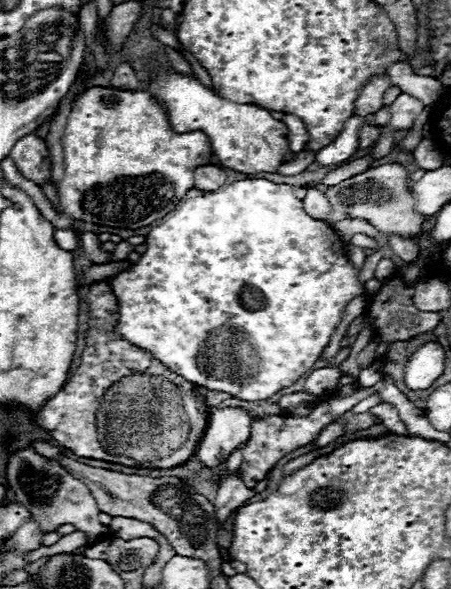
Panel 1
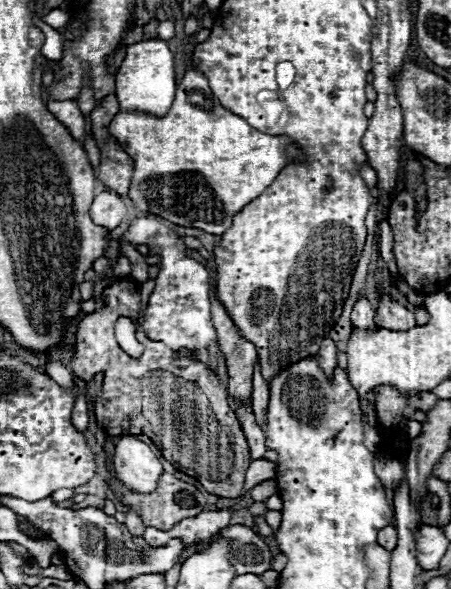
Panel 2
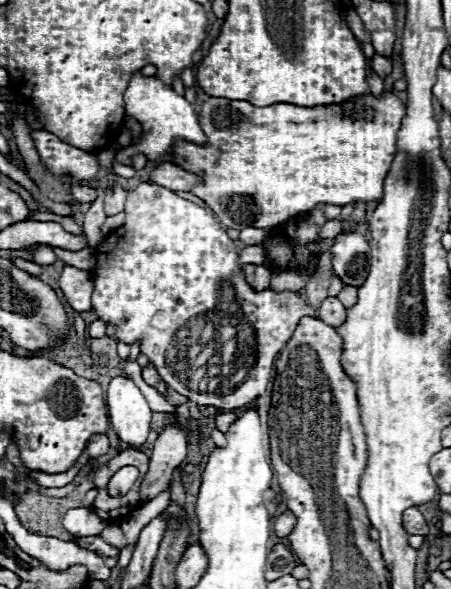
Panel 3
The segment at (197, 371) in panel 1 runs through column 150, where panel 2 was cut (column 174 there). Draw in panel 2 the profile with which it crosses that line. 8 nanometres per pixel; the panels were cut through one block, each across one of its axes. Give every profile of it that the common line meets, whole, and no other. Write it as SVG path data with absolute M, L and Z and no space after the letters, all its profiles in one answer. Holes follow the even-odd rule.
M144 214L132 220L130 228L124 232L122 239L138 240L150 248L152 256L160 256L160 272L154 280L154 292L150 294L150 302L144 316L144 332L150 340L164 342L174 352L198 352L198 350L210 350L212 346L218 346L218 334L212 326L210 318L210 300L208 300L208 270L192 260L188 256L188 248L180 234L176 234L172 228L168 228L162 218L156 214Z

